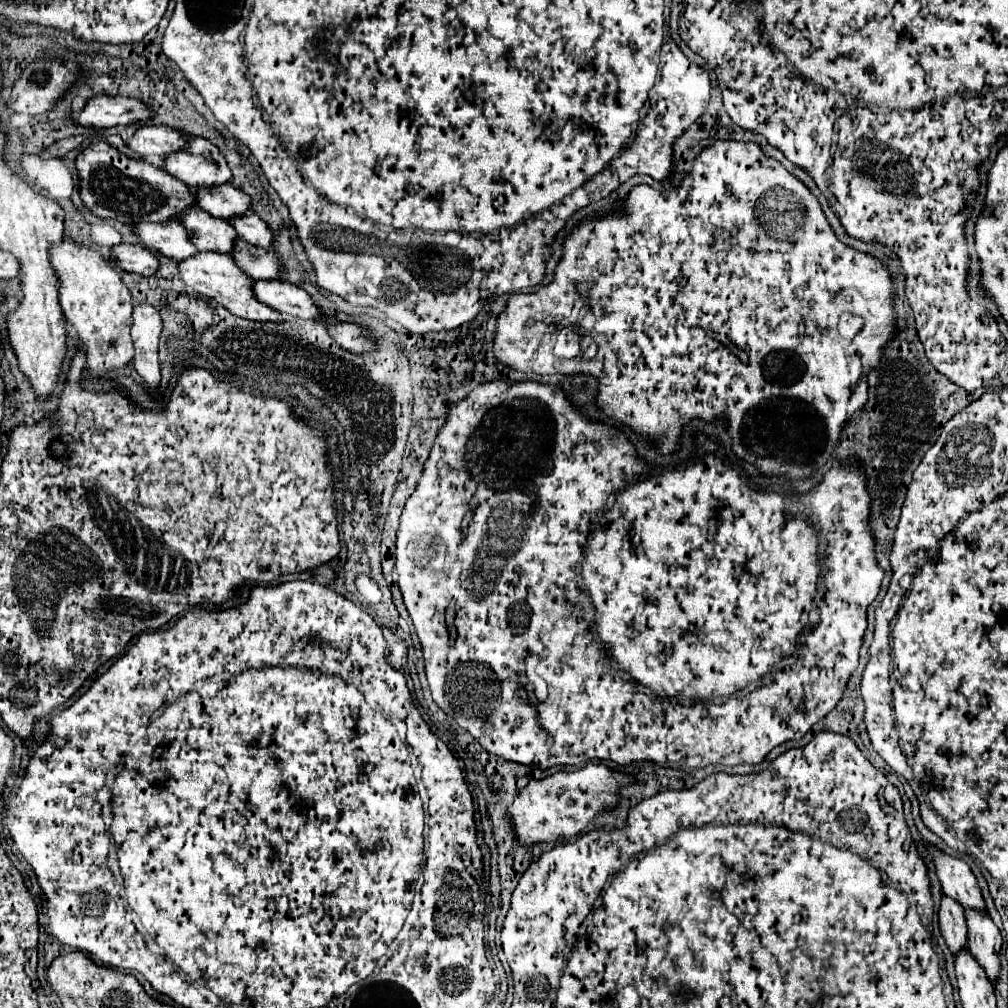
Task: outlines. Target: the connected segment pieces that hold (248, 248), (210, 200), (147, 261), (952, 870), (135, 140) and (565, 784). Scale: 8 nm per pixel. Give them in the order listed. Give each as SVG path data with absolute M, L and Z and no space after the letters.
M243 240L235 242L231 256L253 280L277 280L283 268L281 256L275 250L263 250Z
M223 184L215 188L199 188L195 196L197 196L199 206L205 212L223 220L245 216L247 210L251 208L251 196L231 184Z
M119 244L113 246L113 258L117 266L125 272L135 272L141 276L153 276L159 270L159 260L147 246L141 244Z
M931 846L931 854L937 866L937 876L943 886L943 894L955 898L965 910L979 910L981 914L987 914L987 906L981 896L979 884L967 862L947 856L935 846Z
M141 126L131 140L127 140L127 146L137 152L139 156L167 156L175 150L181 150L187 146L187 138L175 128L167 126Z
M587 764L575 772L557 772L543 780L531 780L509 808L519 842L535 844L577 836L601 810L615 806L619 800L617 790L631 780L631 776L613 772L603 764Z

